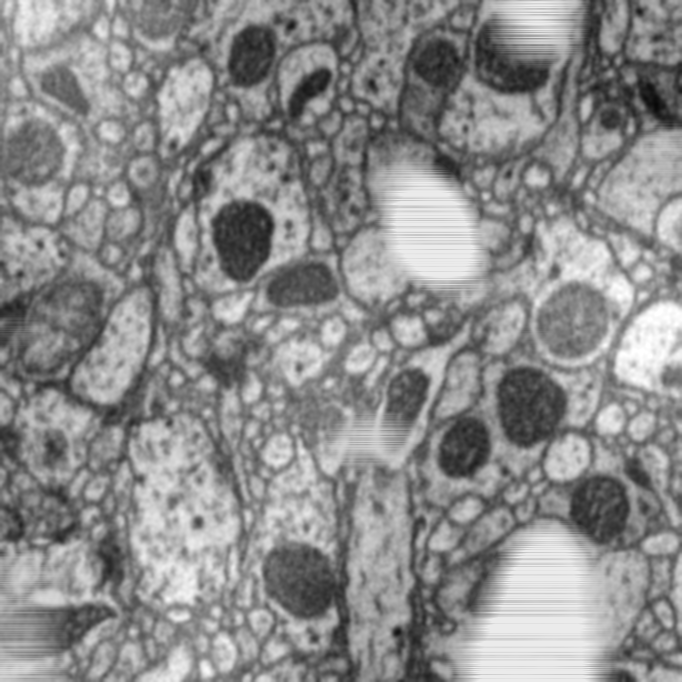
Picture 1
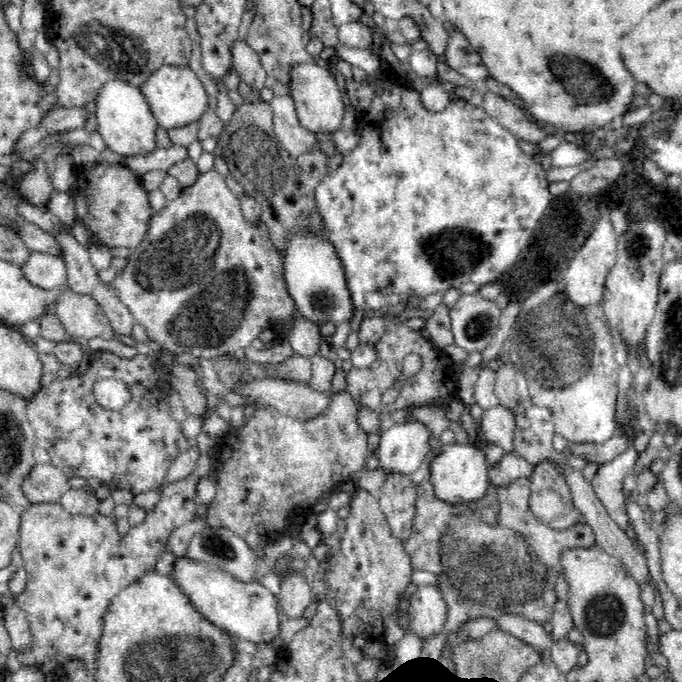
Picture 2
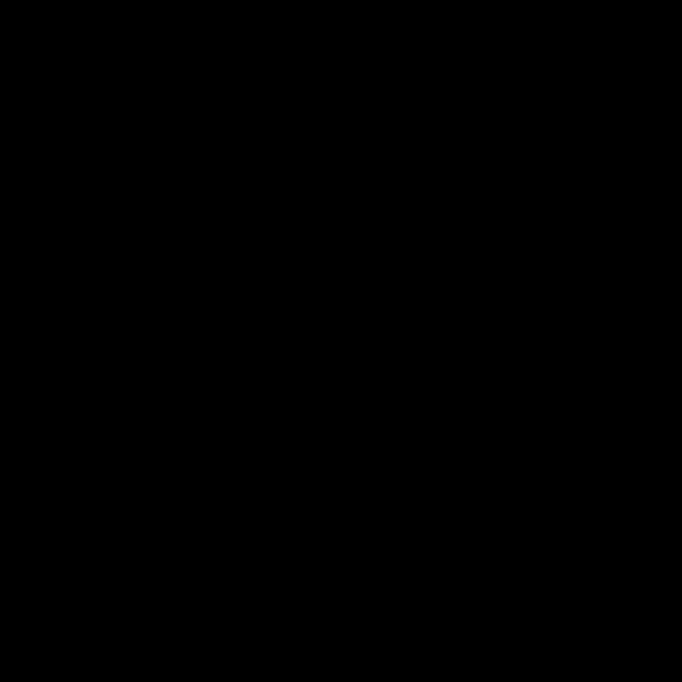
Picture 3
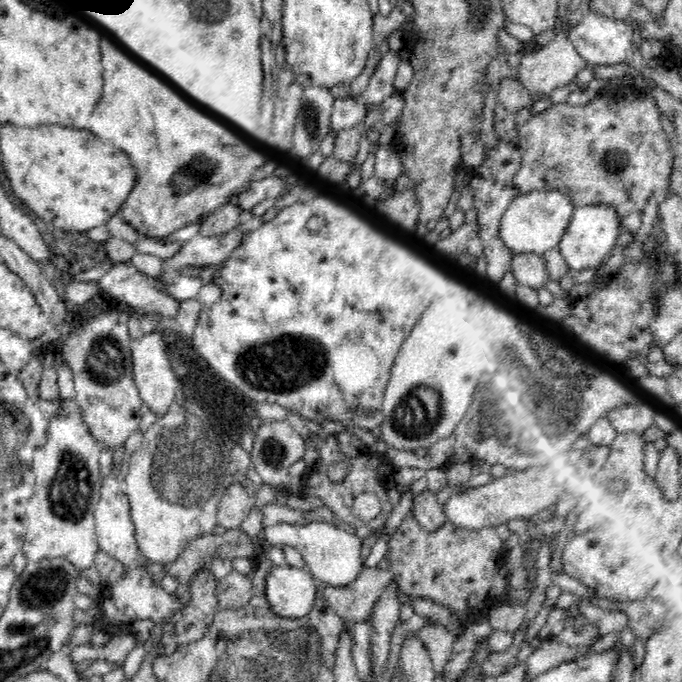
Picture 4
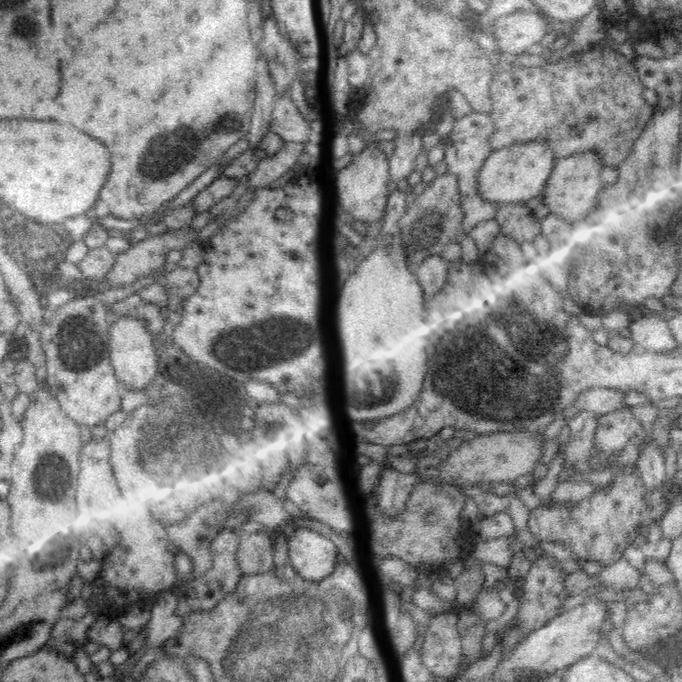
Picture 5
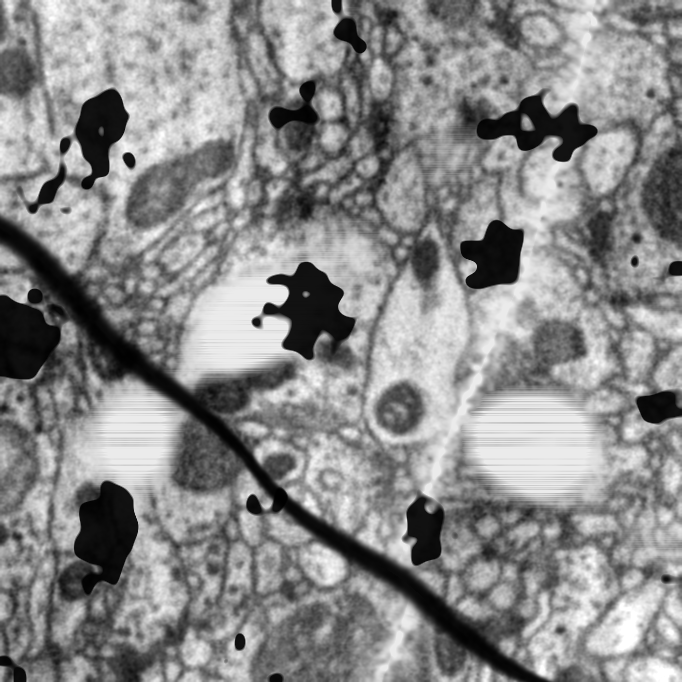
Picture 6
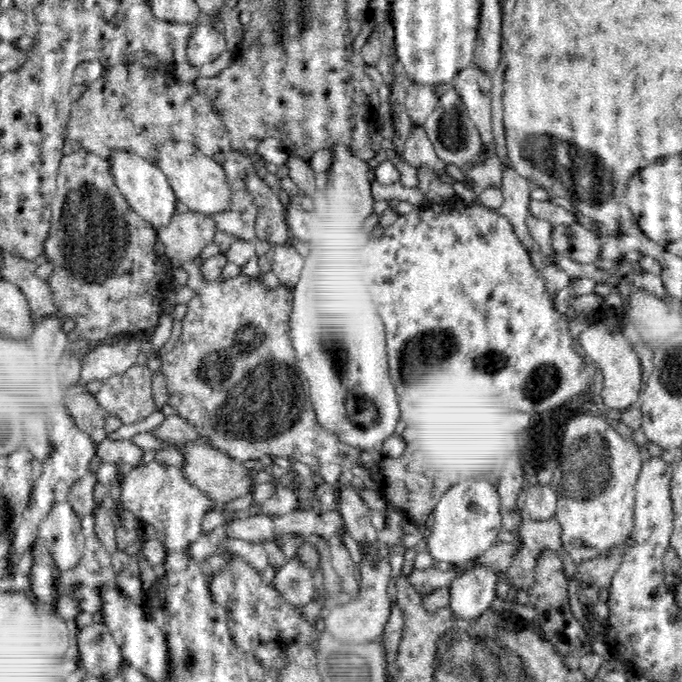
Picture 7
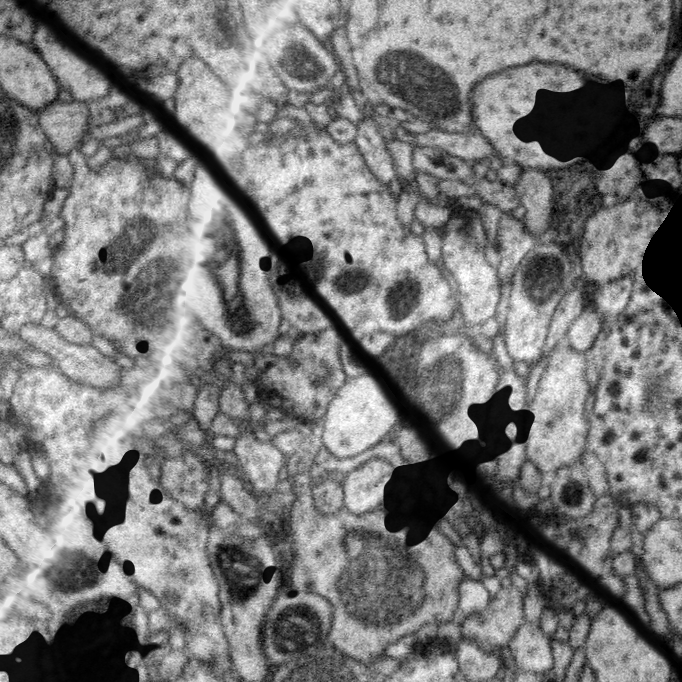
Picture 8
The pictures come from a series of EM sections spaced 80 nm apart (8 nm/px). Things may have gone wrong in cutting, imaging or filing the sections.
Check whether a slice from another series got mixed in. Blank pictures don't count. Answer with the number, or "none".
1

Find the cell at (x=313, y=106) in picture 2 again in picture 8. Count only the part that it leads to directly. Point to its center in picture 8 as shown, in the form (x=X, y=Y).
(x=199, y=112)

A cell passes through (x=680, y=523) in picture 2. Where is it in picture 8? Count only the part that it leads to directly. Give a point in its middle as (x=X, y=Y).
(x=627, y=647)

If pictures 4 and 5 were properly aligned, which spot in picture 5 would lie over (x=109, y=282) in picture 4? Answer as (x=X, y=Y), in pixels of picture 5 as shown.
(x=79, y=269)

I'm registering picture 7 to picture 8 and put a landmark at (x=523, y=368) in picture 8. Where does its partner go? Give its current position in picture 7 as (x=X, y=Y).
(x=663, y=450)

